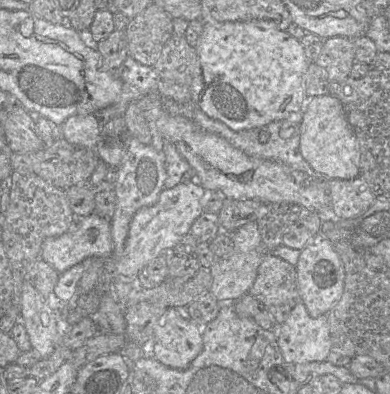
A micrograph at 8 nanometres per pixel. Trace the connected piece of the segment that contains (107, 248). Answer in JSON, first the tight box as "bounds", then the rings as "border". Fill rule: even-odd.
{"bounds":[40,213,112,274],"border":[[[93,213],[75,219],[71,228],[64,234],[47,238],[41,246],[40,258],[61,274],[85,260],[109,260],[112,250],[110,220]]]}

